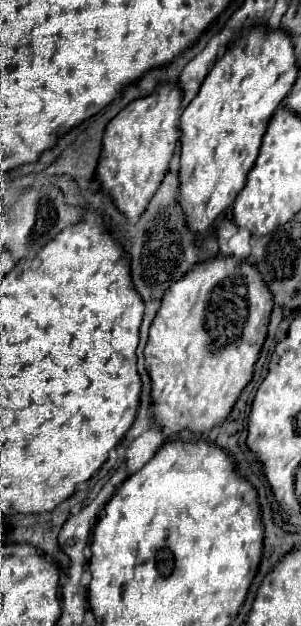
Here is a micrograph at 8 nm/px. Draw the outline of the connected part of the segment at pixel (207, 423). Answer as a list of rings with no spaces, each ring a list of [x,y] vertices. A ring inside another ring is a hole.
[[[234,256],[202,260],[198,268],[192,268],[182,280],[178,280],[178,284],[170,286],[170,292],[162,298],[162,308],[150,326],[150,338],[144,350],[146,370],[152,378],[154,424],[160,424],[166,436],[176,436],[184,428],[202,434],[226,420],[240,392],[252,380],[272,306],[274,296],[270,296],[270,288],[262,284],[262,276],[258,276],[254,264]]]

